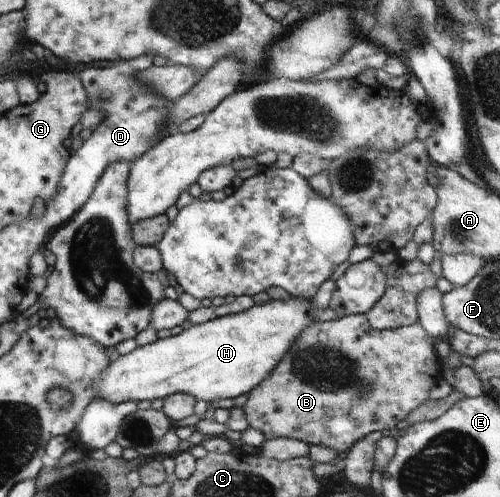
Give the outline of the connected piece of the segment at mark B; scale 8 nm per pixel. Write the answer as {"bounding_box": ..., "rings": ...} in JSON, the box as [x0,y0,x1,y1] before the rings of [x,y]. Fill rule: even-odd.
{"bounding_box":[240,314,441,456],"rings":[[[351,314],[344,317],[334,319],[333,321],[324,321],[323,323],[313,323],[309,327],[305,327],[305,331],[301,333],[297,343],[286,354],[286,357],[278,364],[278,367],[269,375],[268,379],[260,384],[249,395],[240,401],[243,407],[243,412],[247,416],[249,426],[256,431],[259,431],[267,440],[276,438],[290,438],[301,441],[307,446],[319,445],[330,447],[337,451],[341,456],[346,455],[357,442],[360,442],[368,434],[373,432],[395,433],[395,426],[404,421],[407,415],[419,405],[425,403],[429,399],[429,391],[435,387],[435,383],[439,383],[441,379],[441,363],[437,361],[433,347],[431,347],[431,339],[427,337],[424,328],[418,322],[409,326],[402,326],[395,330],[375,330],[369,326],[365,314]],[[364,382],[370,387],[370,393],[367,396],[359,396],[356,393],[356,386]]]}

